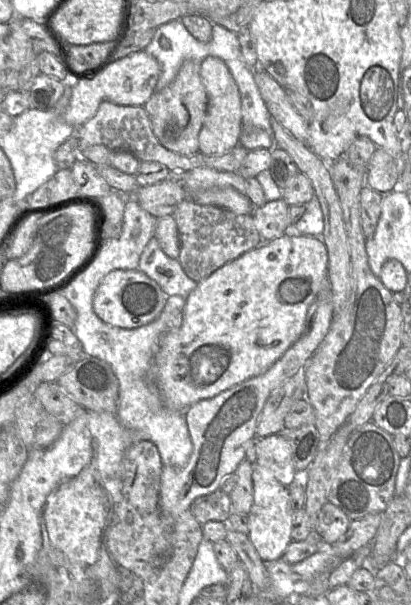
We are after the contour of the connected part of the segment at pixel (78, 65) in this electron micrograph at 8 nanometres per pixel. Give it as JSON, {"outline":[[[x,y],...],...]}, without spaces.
{"outline":[[[97,42],[87,45],[62,47],[60,52],[73,71],[83,71],[97,65],[107,54],[113,43]]]}

